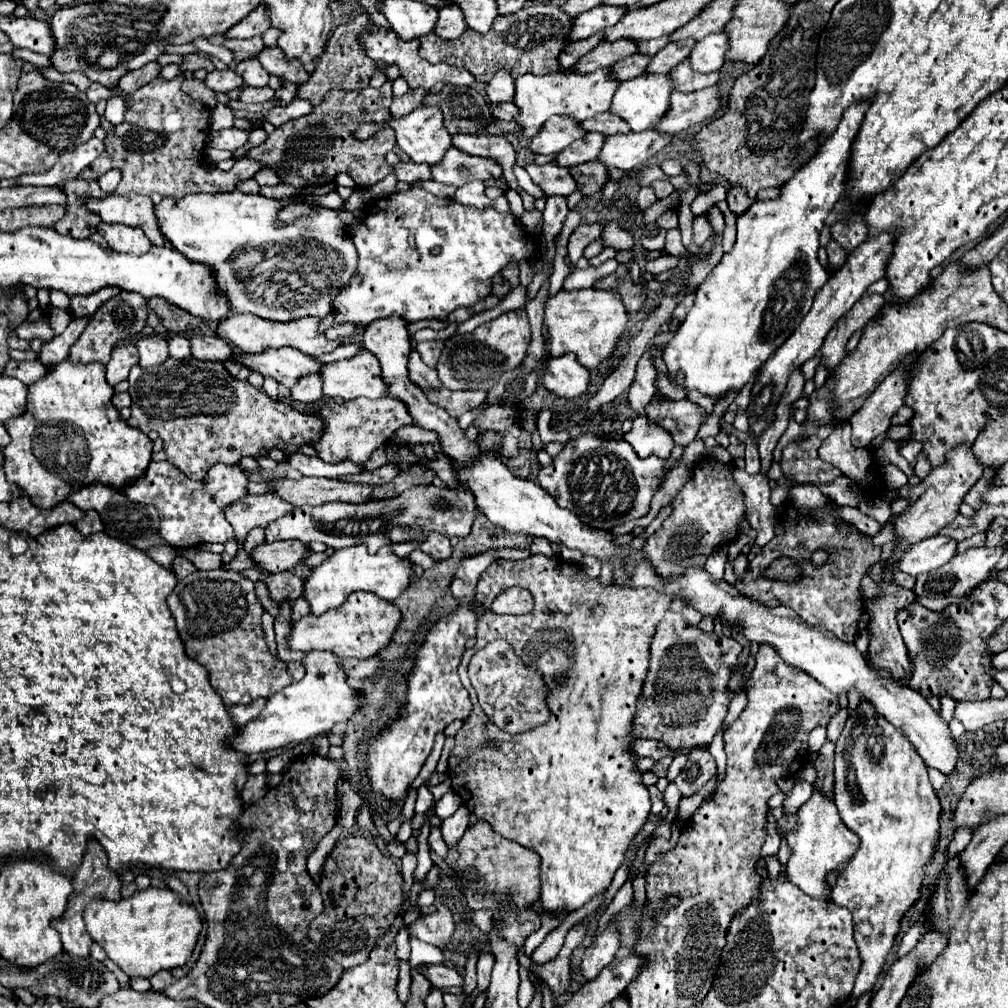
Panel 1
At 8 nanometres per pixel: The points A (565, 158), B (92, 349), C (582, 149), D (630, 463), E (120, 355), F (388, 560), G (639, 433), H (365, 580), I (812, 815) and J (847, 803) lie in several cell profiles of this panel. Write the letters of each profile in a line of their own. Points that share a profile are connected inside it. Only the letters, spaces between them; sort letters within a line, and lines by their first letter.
A C
B
D
E
F H
G
I
J

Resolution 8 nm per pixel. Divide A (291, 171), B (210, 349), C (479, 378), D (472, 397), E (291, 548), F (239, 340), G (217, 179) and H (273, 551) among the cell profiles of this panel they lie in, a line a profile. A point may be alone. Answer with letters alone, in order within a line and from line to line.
A
B
C
D
E H
F
G

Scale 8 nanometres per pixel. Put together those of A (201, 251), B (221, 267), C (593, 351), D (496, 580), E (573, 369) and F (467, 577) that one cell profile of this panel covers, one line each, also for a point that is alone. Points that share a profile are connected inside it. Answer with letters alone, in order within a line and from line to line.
A B
C
D
E
F

